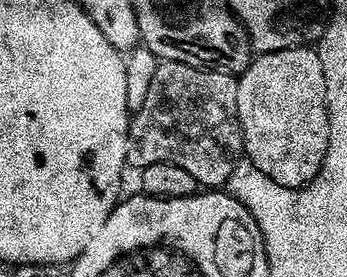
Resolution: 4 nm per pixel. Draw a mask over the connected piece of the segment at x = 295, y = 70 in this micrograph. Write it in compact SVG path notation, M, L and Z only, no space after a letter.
M305 45L292 47L288 51L275 51L269 55L259 56L239 76L238 82L240 88L236 98L236 108L244 130L245 152L253 151L254 154L260 155L261 160L259 159L258 163L260 170L278 185L299 189L313 183L324 167L324 158L328 156L330 145L328 90L319 50Z

